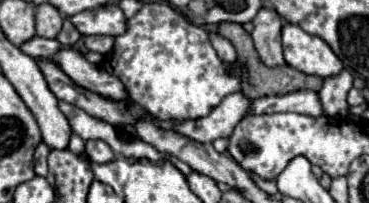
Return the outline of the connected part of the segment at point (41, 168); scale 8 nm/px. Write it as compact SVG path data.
M39 142L39 146L35 148L35 174L37 176L47 176L47 156L49 156L49 146L45 146L43 142Z

